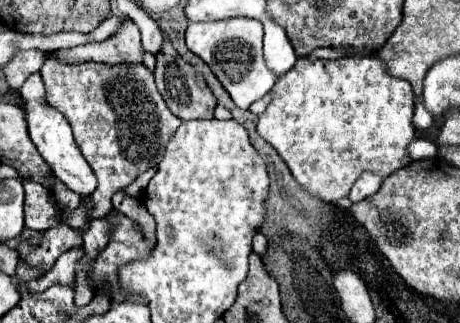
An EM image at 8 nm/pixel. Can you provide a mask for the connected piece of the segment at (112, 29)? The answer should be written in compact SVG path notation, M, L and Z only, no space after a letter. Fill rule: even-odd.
M111 16L110 18L104 20L91 33L85 34L85 38L91 38L91 42L102 42L107 38L111 38L111 36L117 32L117 28L119 28L121 20L123 20L121 16Z

